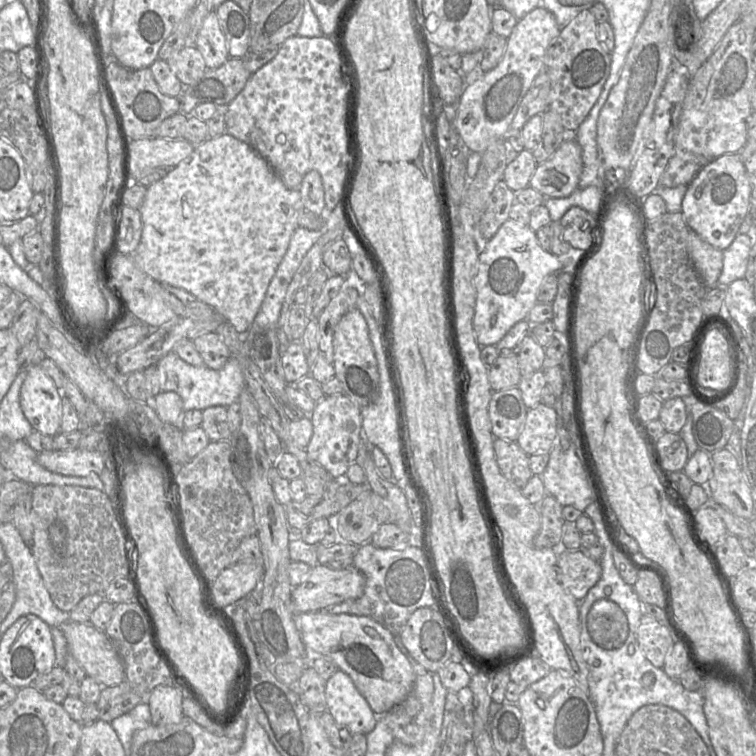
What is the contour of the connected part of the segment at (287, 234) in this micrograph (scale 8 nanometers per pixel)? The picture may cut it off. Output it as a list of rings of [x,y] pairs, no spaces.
[[[225,132],[195,145],[195,149],[187,158],[172,168],[165,177],[147,187],[144,201],[139,208],[143,230],[140,243],[134,253],[134,260],[157,282],[182,288],[213,307],[239,334],[244,335],[251,328],[265,298],[269,283],[287,251],[293,232],[298,227],[297,218],[300,209],[305,208],[302,206],[299,190],[287,188],[269,163],[254,148]]]

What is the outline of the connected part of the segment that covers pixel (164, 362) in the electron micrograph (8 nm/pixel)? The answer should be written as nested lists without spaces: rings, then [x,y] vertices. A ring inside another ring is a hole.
[[[171,351],[157,364],[159,372],[160,391],[176,392],[183,401],[183,410],[204,410],[213,406],[228,407],[238,401],[241,392],[246,388],[246,382],[240,364],[235,357],[231,357],[223,368],[213,370],[205,365],[193,366],[182,360]]]

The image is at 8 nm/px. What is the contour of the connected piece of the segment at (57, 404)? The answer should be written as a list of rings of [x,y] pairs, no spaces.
[[[40,365],[27,369],[20,405],[34,431],[54,437],[60,432],[62,393]]]

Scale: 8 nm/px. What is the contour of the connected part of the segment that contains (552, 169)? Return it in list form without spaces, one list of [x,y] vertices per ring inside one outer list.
[[[566,139],[548,160],[537,165],[529,186],[545,198],[565,198],[578,188],[581,172],[581,146],[575,139]]]

